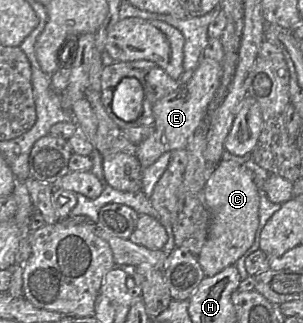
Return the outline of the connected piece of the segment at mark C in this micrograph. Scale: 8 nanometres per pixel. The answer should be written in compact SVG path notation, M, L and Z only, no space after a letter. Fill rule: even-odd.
M221 160L208 179L204 204L210 211L211 223L207 240L198 255L205 276L214 276L237 260L252 246L259 225L259 189L251 170L234 161Z

